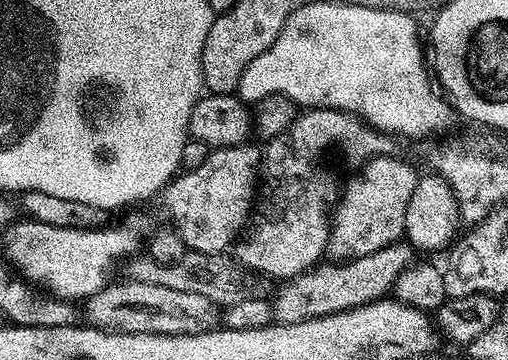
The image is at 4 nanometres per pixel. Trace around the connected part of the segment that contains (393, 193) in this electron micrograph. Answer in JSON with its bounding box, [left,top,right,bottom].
[328,158,419,260]

